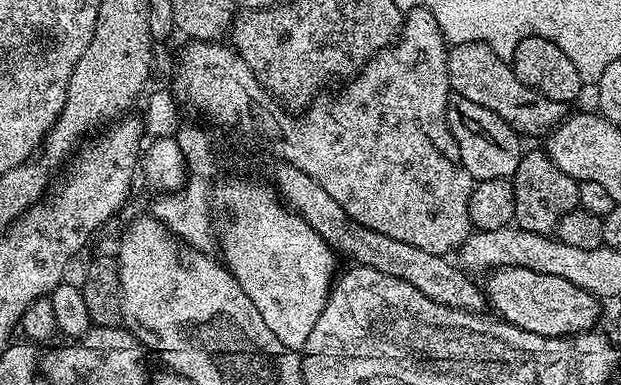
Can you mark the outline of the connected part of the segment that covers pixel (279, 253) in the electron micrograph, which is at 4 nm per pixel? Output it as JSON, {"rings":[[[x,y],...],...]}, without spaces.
{"rings":[[[264,185],[264,194],[268,194],[268,198],[266,198],[266,206],[268,206],[266,210],[268,212],[256,212],[256,208],[252,208],[254,212],[230,212],[223,219],[225,221],[224,227],[219,227],[218,242],[221,247],[224,245],[224,250],[228,255],[222,258],[222,262],[238,280],[238,284],[242,284],[242,292],[246,292],[246,296],[250,296],[250,304],[254,304],[254,308],[258,308],[266,328],[270,328],[270,332],[274,332],[274,336],[278,336],[278,340],[282,340],[282,344],[287,350],[300,352],[303,351],[306,340],[310,340],[310,332],[314,330],[314,324],[318,324],[318,316],[322,316],[322,308],[328,302],[328,295],[334,285],[334,275],[337,273],[336,261],[338,261],[338,258],[331,247],[328,246],[326,240],[300,214],[285,205],[283,201],[278,204],[270,204],[278,197],[277,191],[271,185]]]}

